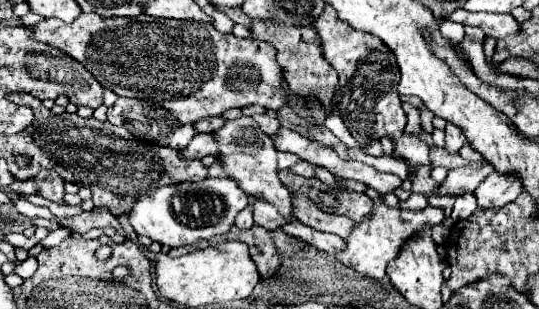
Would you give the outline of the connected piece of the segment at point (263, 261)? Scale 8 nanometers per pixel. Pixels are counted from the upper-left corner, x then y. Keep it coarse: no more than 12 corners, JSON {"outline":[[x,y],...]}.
{"outline":[[235,225],[229,241],[250,245],[250,257],[262,279],[276,275],[282,265],[272,235],[262,227],[250,231]]}

